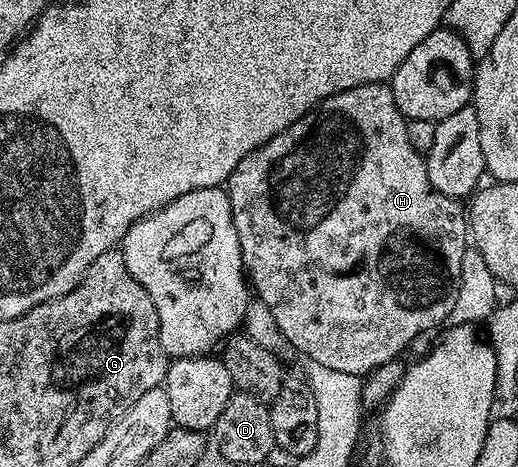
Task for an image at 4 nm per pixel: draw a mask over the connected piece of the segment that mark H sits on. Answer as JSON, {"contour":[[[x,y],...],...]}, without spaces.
{"contour":[[[381,81],[364,83],[319,101],[292,127],[280,131],[268,143],[254,149],[232,171],[228,182],[232,219],[236,223],[236,235],[240,239],[242,267],[246,270],[249,284],[257,300],[272,311],[276,327],[288,339],[288,343],[307,361],[333,367],[335,371],[348,371],[348,375],[361,378],[384,363],[401,358],[402,352],[421,333],[434,329],[438,324],[449,322],[452,307],[456,307],[456,295],[460,291],[460,267],[464,251],[468,248],[468,217],[455,198],[444,195],[432,187],[426,170],[426,158],[408,143],[407,120],[392,99],[389,84]]]}

